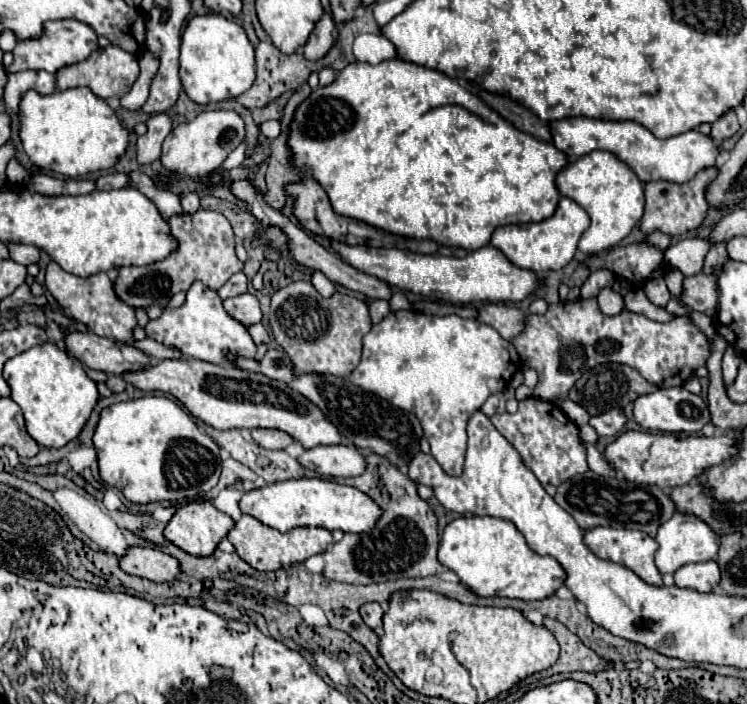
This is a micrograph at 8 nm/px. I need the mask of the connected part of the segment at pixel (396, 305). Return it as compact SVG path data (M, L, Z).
M395 292L389 300L389 306L391 306L391 310L409 310L411 308L411 304L403 292Z

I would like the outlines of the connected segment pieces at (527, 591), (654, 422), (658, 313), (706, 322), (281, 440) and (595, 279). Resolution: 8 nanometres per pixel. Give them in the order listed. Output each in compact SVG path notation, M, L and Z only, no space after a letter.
M463 516L447 524L441 536L439 560L479 596L545 600L565 584L565 570L551 556L533 552L521 532L507 520L493 516Z
M683 386L659 388L653 394L639 396L633 404L633 416L635 422L649 432L697 432L711 420L703 400L697 394L687 392Z
M639 288L639 290L629 290L629 292L625 294L625 308L631 310L631 312L637 312L637 314L645 314L647 318L657 320L657 322L665 322L665 320L671 320L671 318L673 318L673 314L665 312L663 308L653 306L653 304L647 300L647 296L643 294L641 288Z
M693 312L691 318L693 318L693 324L697 324L697 326L705 332L705 336L711 340L713 334L715 334L715 324L713 324L713 320L711 320L709 316L701 316L701 312Z
M257 428L257 430L251 430L251 436L261 448L271 448L271 450L287 448L293 442L293 438L289 434L285 434L285 432L281 432L281 430Z
M605 270L593 272L593 274L587 278L587 282L583 284L583 288L581 288L581 298L583 298L583 300L587 300L587 298L597 298L597 294L599 294L603 288L611 286L611 282L613 282L613 274L611 274L611 272L605 272Z

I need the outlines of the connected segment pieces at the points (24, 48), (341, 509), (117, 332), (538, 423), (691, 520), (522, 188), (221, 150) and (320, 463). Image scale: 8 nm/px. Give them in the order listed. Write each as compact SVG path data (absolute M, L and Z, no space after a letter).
M55 20L45 24L45 36L41 40L23 40L17 42L13 50L13 64L7 68L7 72L19 72L19 70L47 70L55 72L63 66L71 66L77 62L83 62L89 58L91 52L99 48L97 34L89 24L83 24L79 20Z
M323 478L285 480L245 492L241 498L241 510L279 532L289 532L297 526L319 526L327 530L363 534L373 530L383 516L379 504L373 498L369 498L365 492Z
M51 260L47 266L45 284L47 284L47 290L61 304L61 308L67 314L71 314L73 320L83 322L89 328L89 332L93 332L97 336L107 336L107 338L113 338L113 340L119 340L125 344L135 342L135 338L133 338L133 328L137 326L135 310L129 308L127 304L121 304L121 300L117 300L117 296L113 292L113 282L109 280L109 276L105 272L93 274L89 278L79 278L79 276L65 272L59 264L55 264Z
M527 398L519 402L519 410L515 414L495 414L491 422L511 442L511 446L519 452L523 464L537 476L541 484L559 486L571 476L587 470L587 458L579 430L559 406L537 398Z
M675 512L675 516L671 520L667 520L665 524L661 524L661 528L657 530L657 538L655 540L659 544L659 550L655 554L655 564L657 564L657 568L659 568L661 574L675 572L681 566L691 564L691 562L715 560L717 552L719 552L719 538L711 530L711 526L705 524L703 520L699 520L697 516L681 514L681 512Z
M401 58L385 60L385 62L375 64L375 66L367 64L367 62L349 64L347 68L343 68L339 72L339 78L333 84L311 92L311 96L295 110L289 146L293 152L295 166L309 168L311 176L317 178L317 182L325 188L325 192L333 204L333 210L337 214L349 216L355 220L365 220L367 224L373 224L375 228L381 228L381 230L387 230L387 232L393 232L399 236L407 236L407 238L415 238L415 240L431 238L437 244L459 246L465 250L479 250L479 248L487 246L491 240L491 234L499 226L541 222L541 220L551 218L555 214L559 198L561 198L557 184L555 184L555 176L569 164L569 158L561 150L557 150L551 142L537 140L535 136L529 136L527 132L517 130L511 122L507 122L503 116L493 112L479 96L469 92L457 80L445 76L443 72L437 72L437 70L431 70L431 68L413 64L413 62L405 62Z
M213 110L201 112L195 120L179 124L163 142L161 162L169 172L177 176L199 178L215 172L225 162L227 154L237 148L245 138L245 124L235 110Z
M343 444L317 446L305 450L299 456L299 462L321 476L333 476L333 478L361 476L367 468L363 454L355 446L343 446Z

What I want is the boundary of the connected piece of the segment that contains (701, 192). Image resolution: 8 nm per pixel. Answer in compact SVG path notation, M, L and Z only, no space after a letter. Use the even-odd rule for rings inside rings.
M709 166L701 172L695 174L693 180L683 182L683 184L675 184L675 182L647 182L645 184L645 214L641 218L641 230L651 234L653 230L661 230L667 232L671 236L681 236L689 230L695 230L703 224L703 220L707 218L707 210L709 210L709 200L707 200L707 190L713 184L713 180L717 178L719 170L717 166Z

